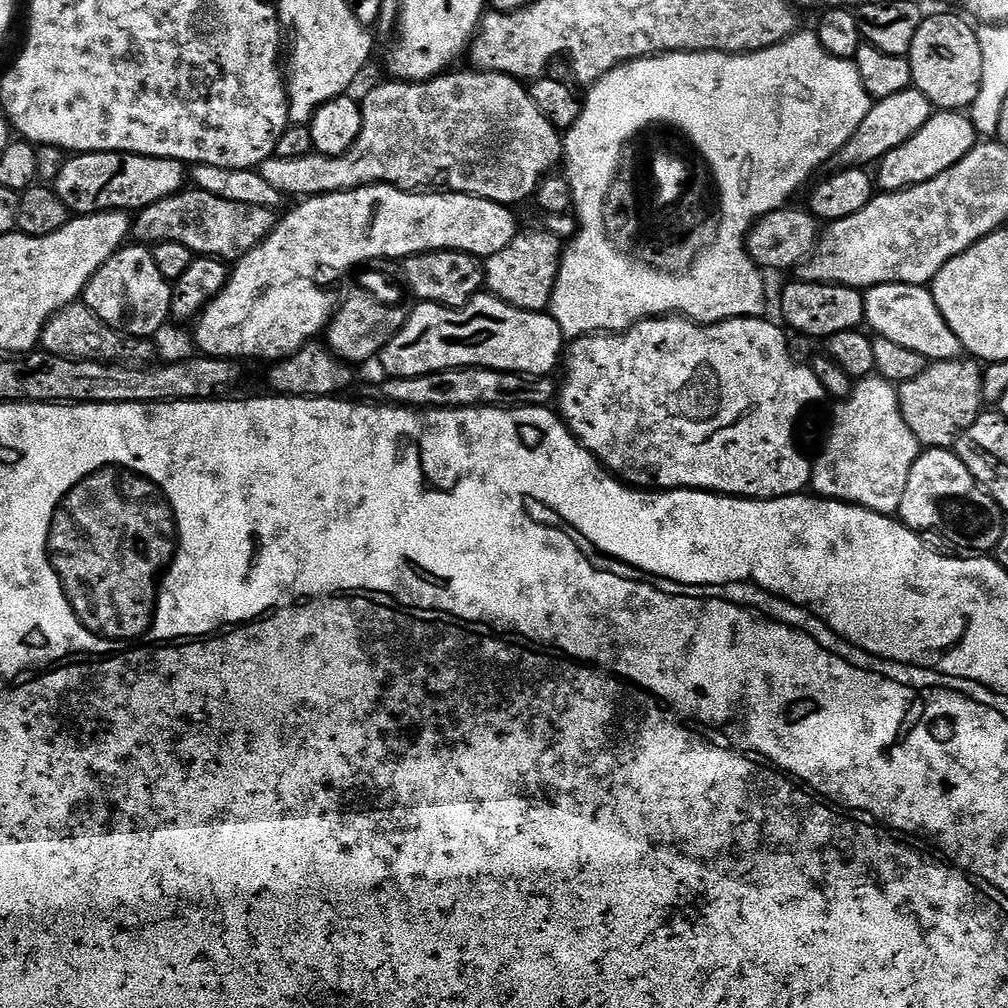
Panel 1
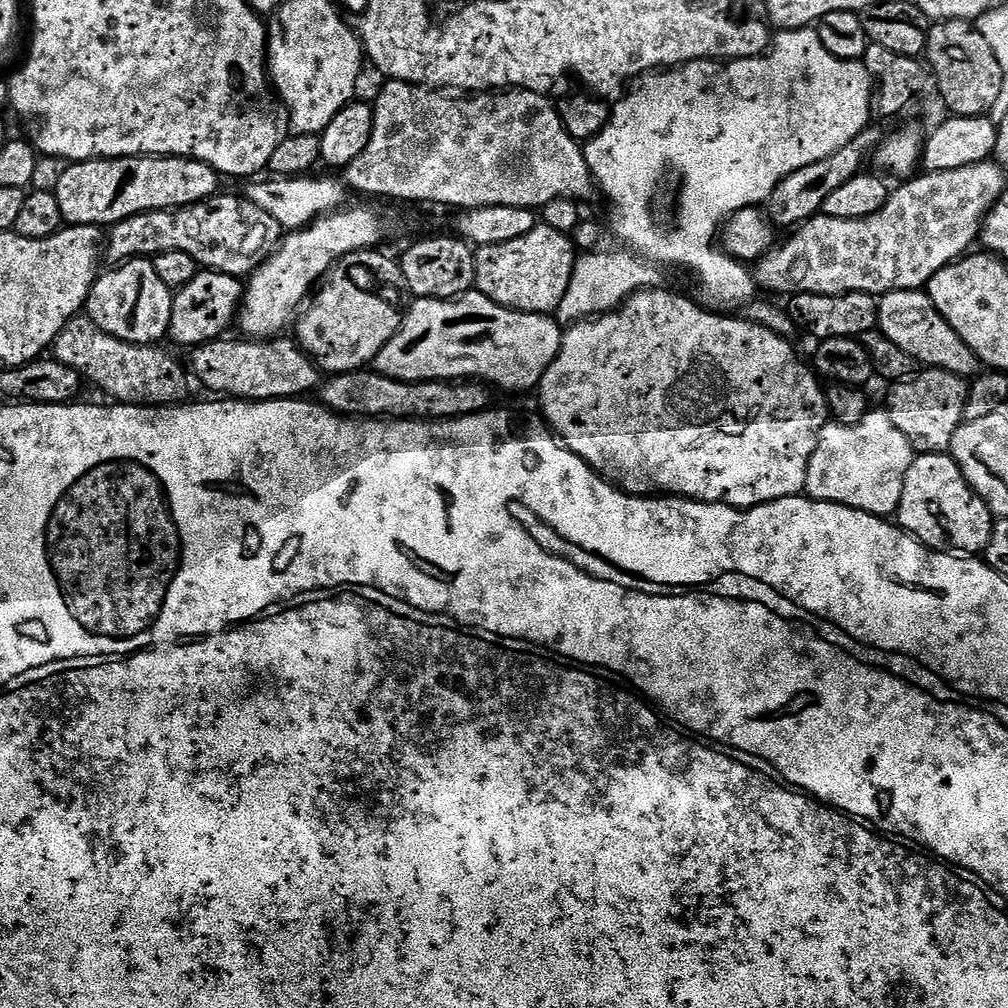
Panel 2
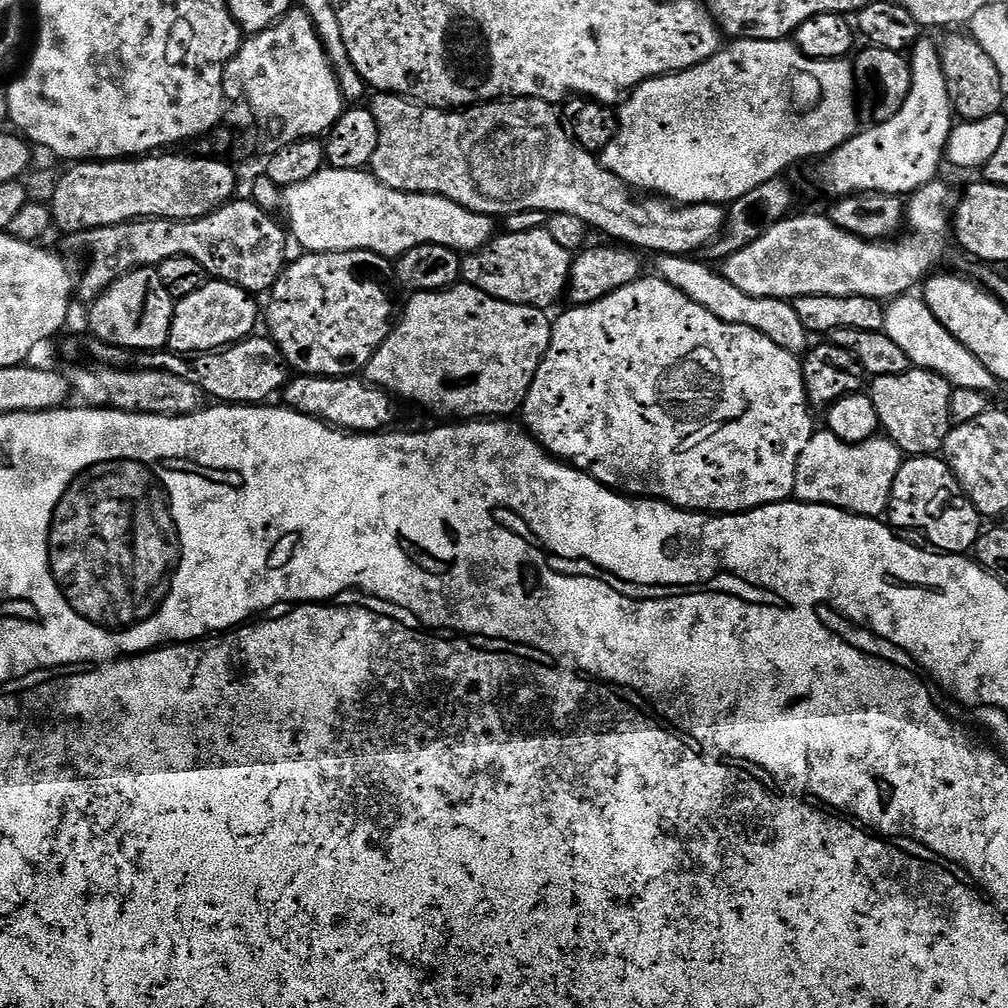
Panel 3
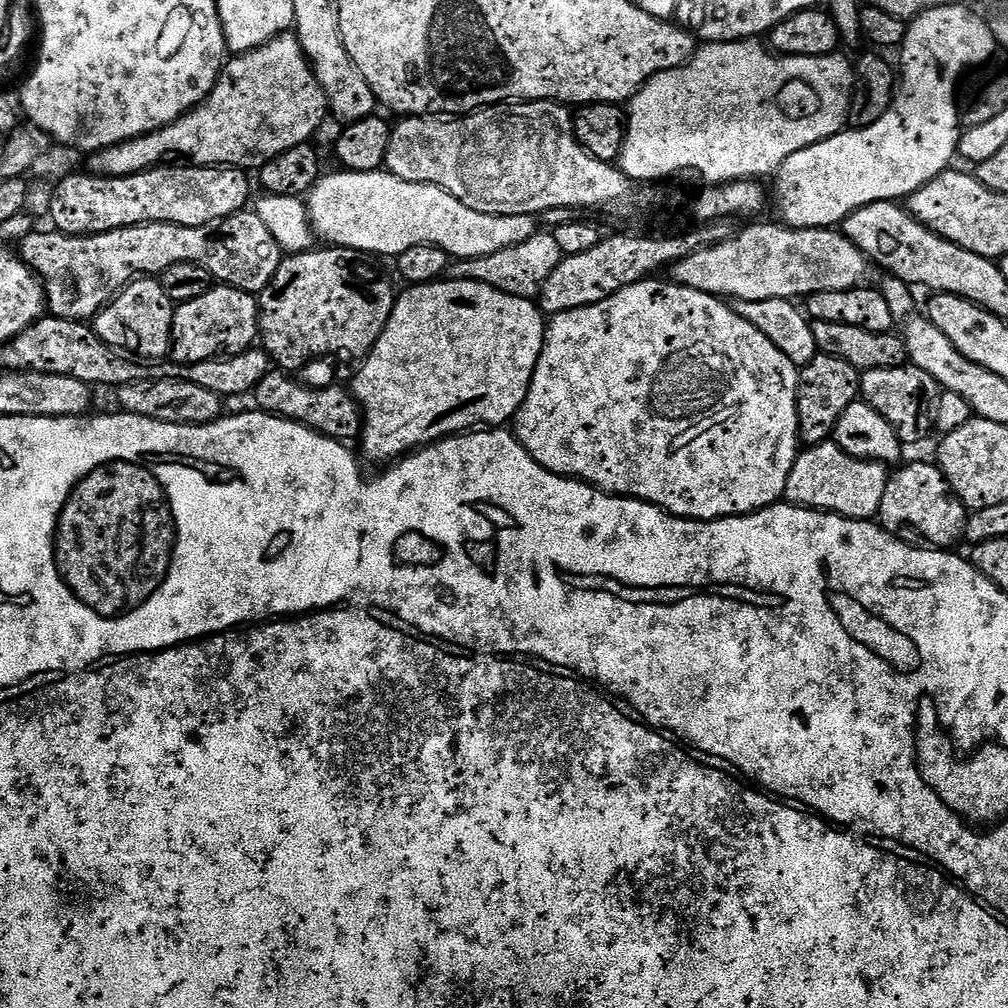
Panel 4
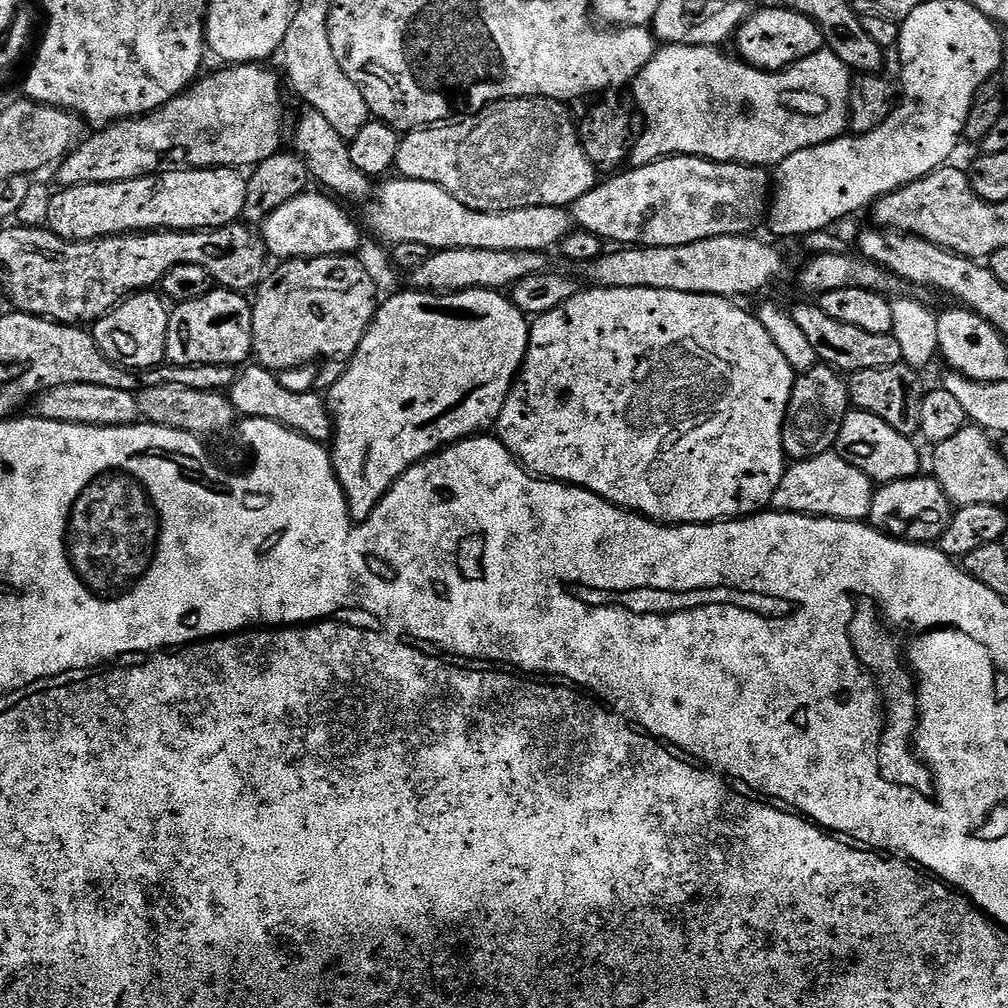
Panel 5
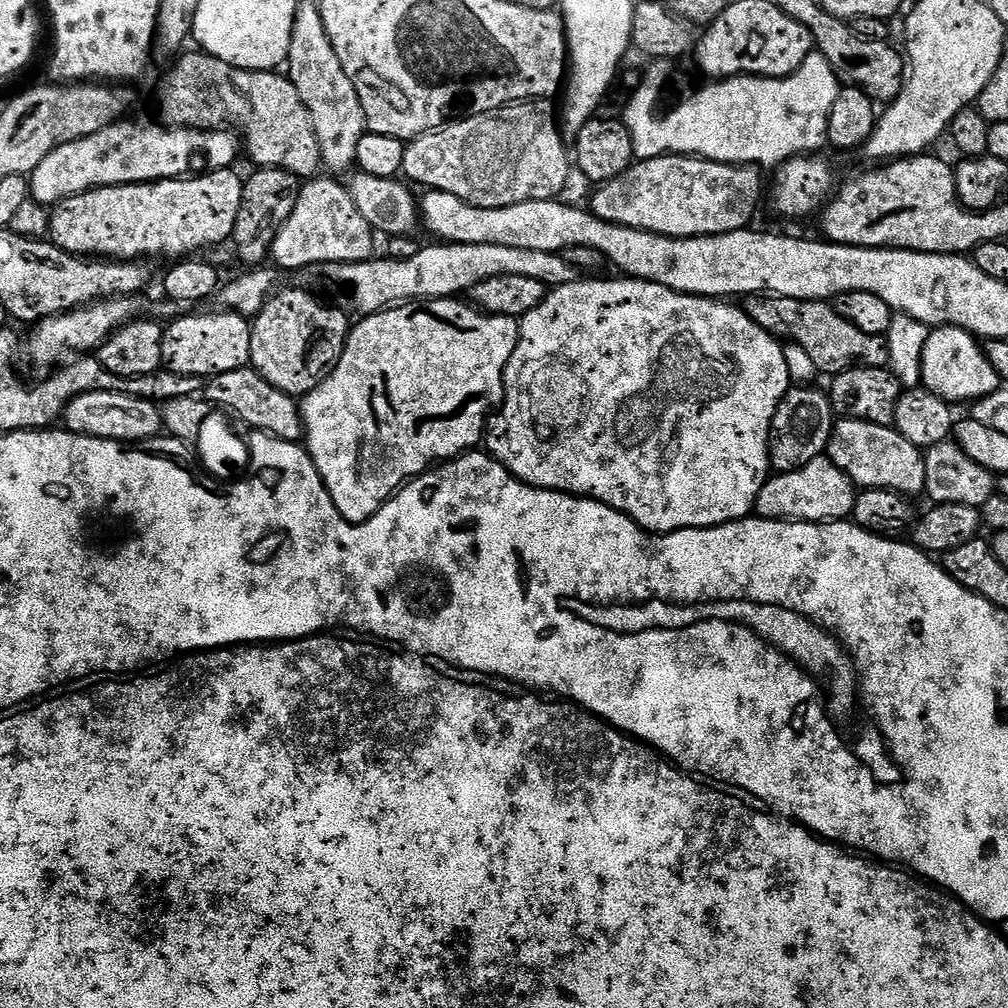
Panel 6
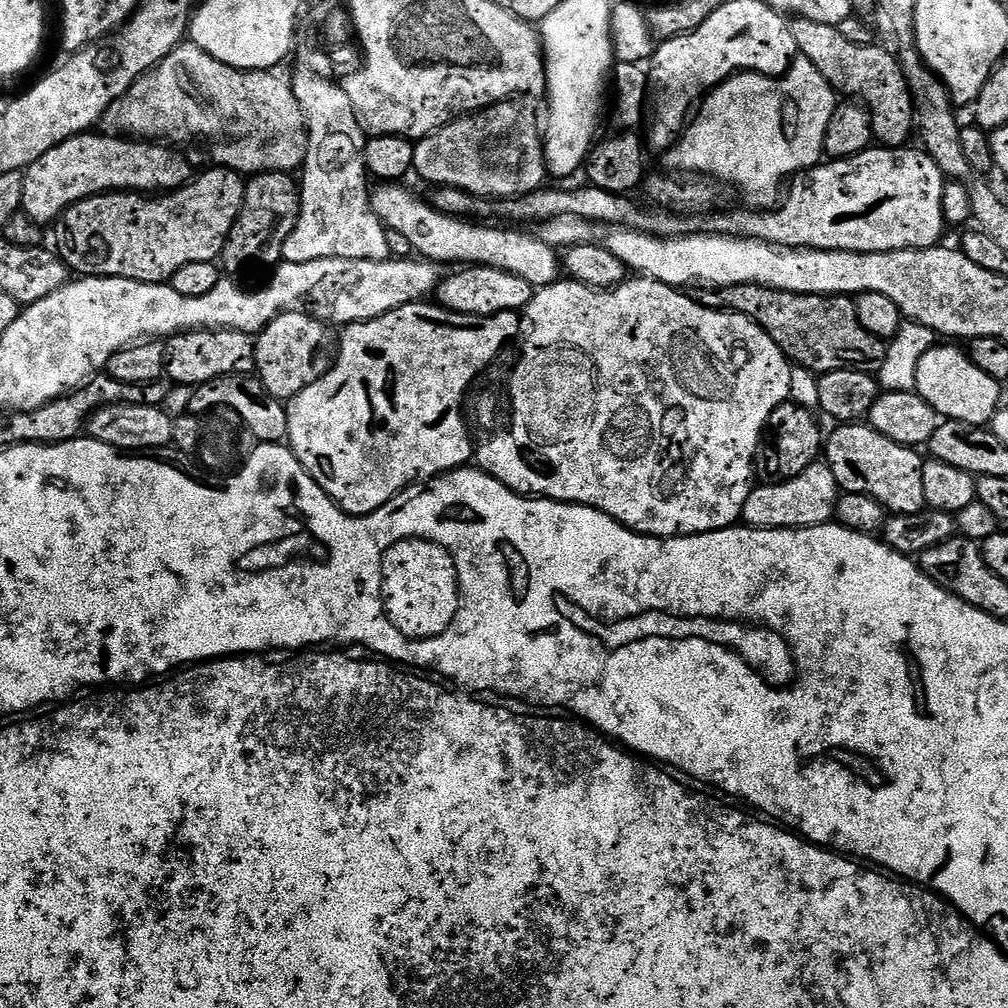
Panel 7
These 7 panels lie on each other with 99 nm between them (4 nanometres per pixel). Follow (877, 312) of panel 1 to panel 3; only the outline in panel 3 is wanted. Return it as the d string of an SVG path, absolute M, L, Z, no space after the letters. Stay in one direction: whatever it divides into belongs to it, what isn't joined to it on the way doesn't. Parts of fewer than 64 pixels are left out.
M905 294L895 297L887 305L882 330L887 336L894 338L894 342L898 342L902 350L906 350L909 361L915 367L945 376L953 388L995 393L994 390L998 387L996 376L990 374L990 370L986 370L986 366L982 366L982 362L978 362L978 358L974 358L974 354L970 354L970 350L966 350L962 342L953 338L946 326L942 326L938 318L934 318L934 314L930 314L919 295Z

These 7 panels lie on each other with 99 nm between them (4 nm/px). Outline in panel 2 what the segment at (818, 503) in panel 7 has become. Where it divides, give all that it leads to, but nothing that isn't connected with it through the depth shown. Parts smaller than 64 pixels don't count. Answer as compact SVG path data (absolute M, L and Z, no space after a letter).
M869 410L856 424L837 424L829 422L820 431L816 449L810 458L806 474L804 492L813 500L825 500L831 504L841 504L854 510L868 512L872 516L888 518L899 509L902 498L902 482L906 482L906 470L910 470L914 450L906 442L906 434L890 422L887 411Z

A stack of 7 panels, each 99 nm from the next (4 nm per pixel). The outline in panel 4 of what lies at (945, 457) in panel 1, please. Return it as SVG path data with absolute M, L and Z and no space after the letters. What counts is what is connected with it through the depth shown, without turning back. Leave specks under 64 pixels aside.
M932 462L906 464L897 467L888 477L878 517L880 527L893 534L900 534L903 528L913 528L918 535L925 536L929 540L925 541L936 550L948 550L956 546L952 544L961 543L969 513L963 502L953 494L942 470Z

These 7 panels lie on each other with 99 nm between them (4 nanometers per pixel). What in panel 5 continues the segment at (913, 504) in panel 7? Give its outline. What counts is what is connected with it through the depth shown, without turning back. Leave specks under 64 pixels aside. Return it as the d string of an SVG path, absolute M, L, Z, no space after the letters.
M852 410L842 422L834 450L846 462L850 462L850 466L862 470L862 474L869 476L877 485L882 485L921 475L920 452L916 449L916 442L913 437L898 434L894 426L886 426L882 418L869 412Z

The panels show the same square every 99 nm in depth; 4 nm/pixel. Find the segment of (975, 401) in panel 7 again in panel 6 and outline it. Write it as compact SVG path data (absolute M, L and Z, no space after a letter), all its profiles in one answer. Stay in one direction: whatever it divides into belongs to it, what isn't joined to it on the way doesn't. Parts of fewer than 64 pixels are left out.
M936 326L928 333L926 350L922 350L922 384L943 400L975 402L1000 391L1002 381L998 370L986 358L981 341L961 328Z

